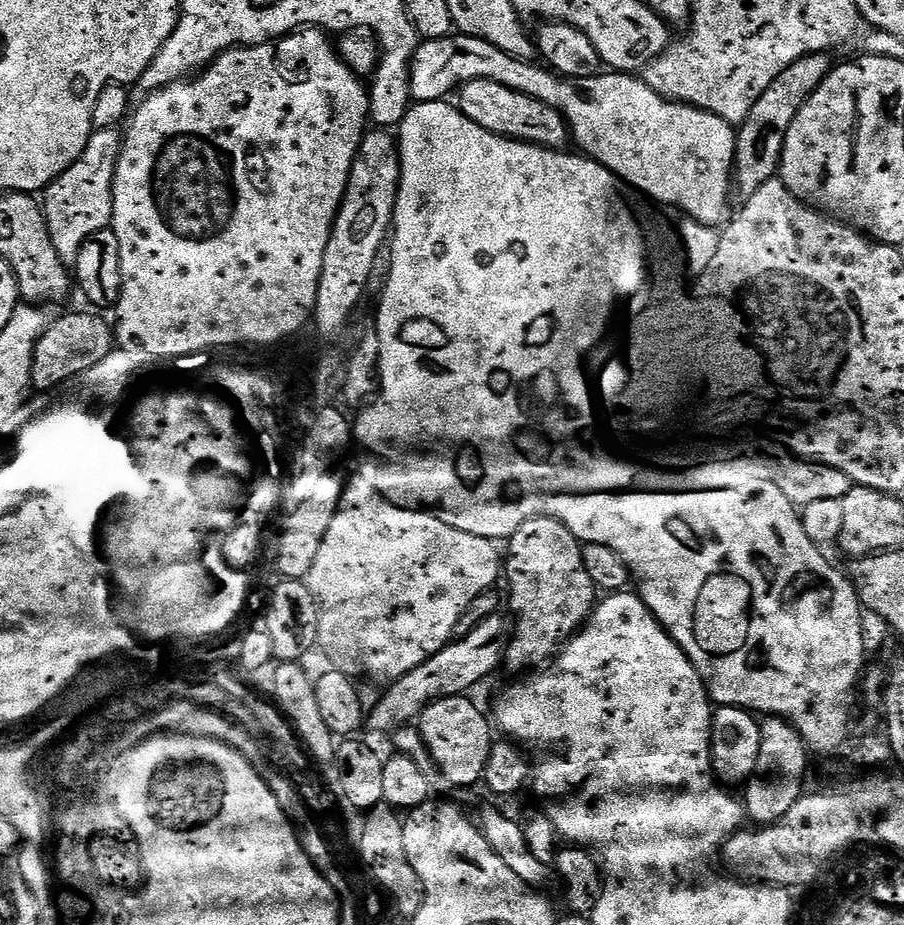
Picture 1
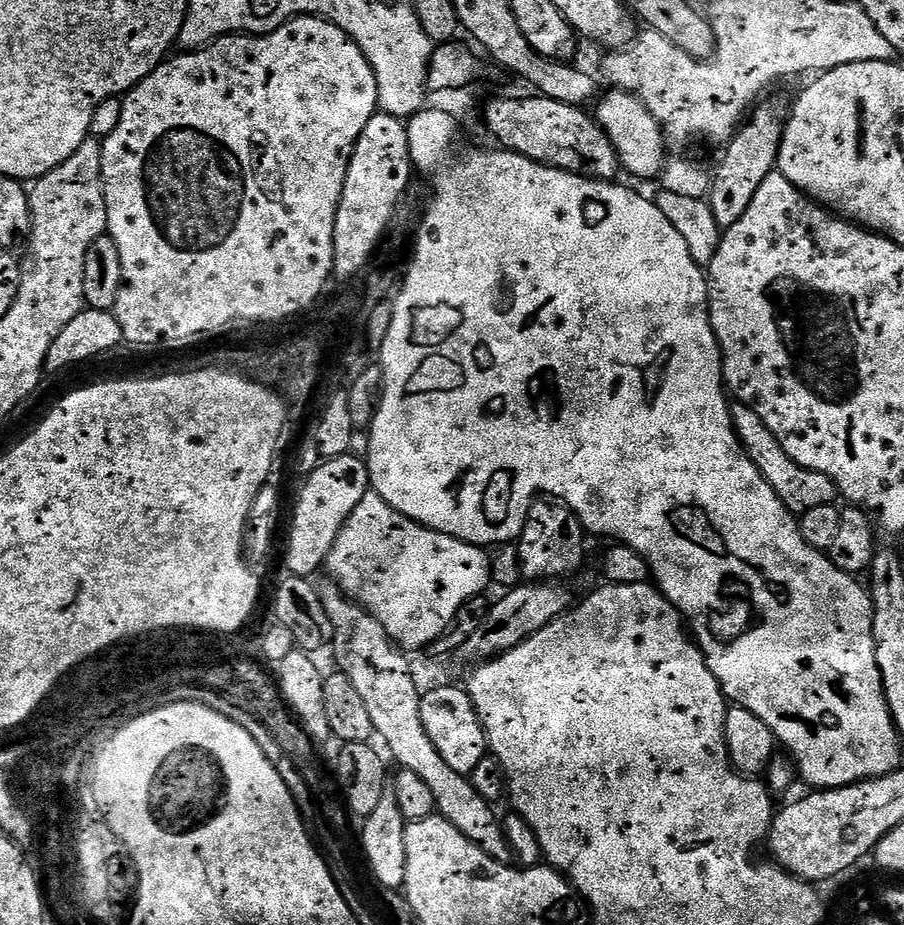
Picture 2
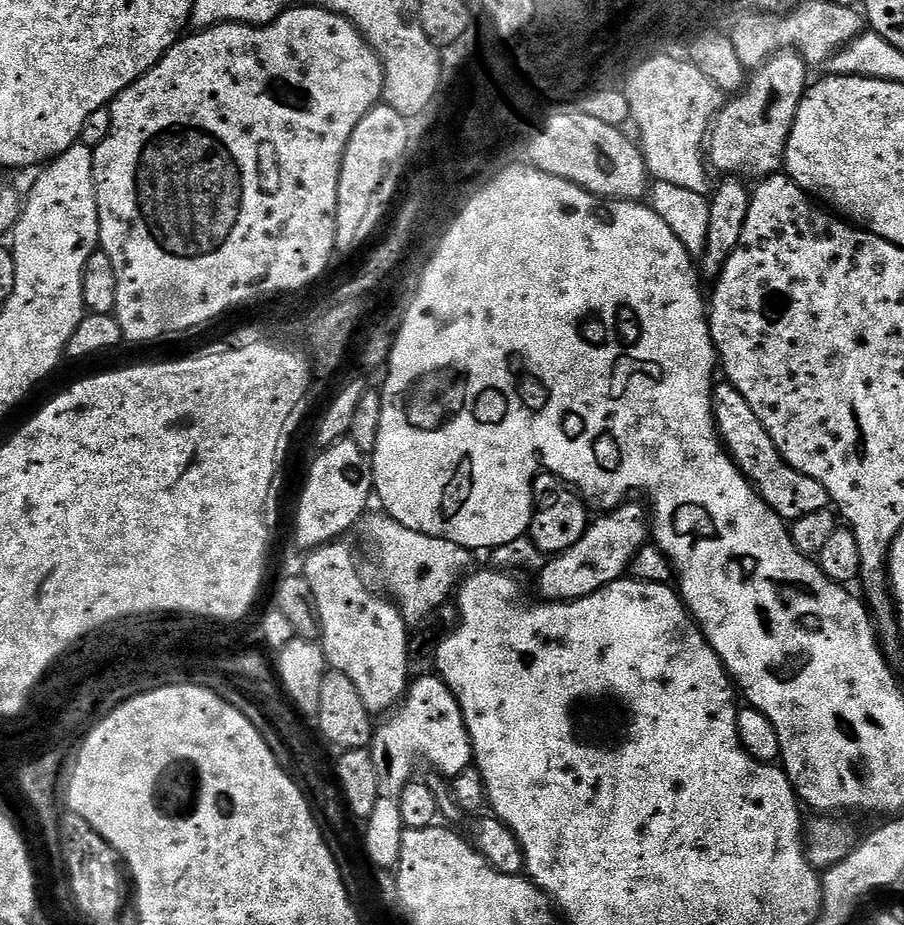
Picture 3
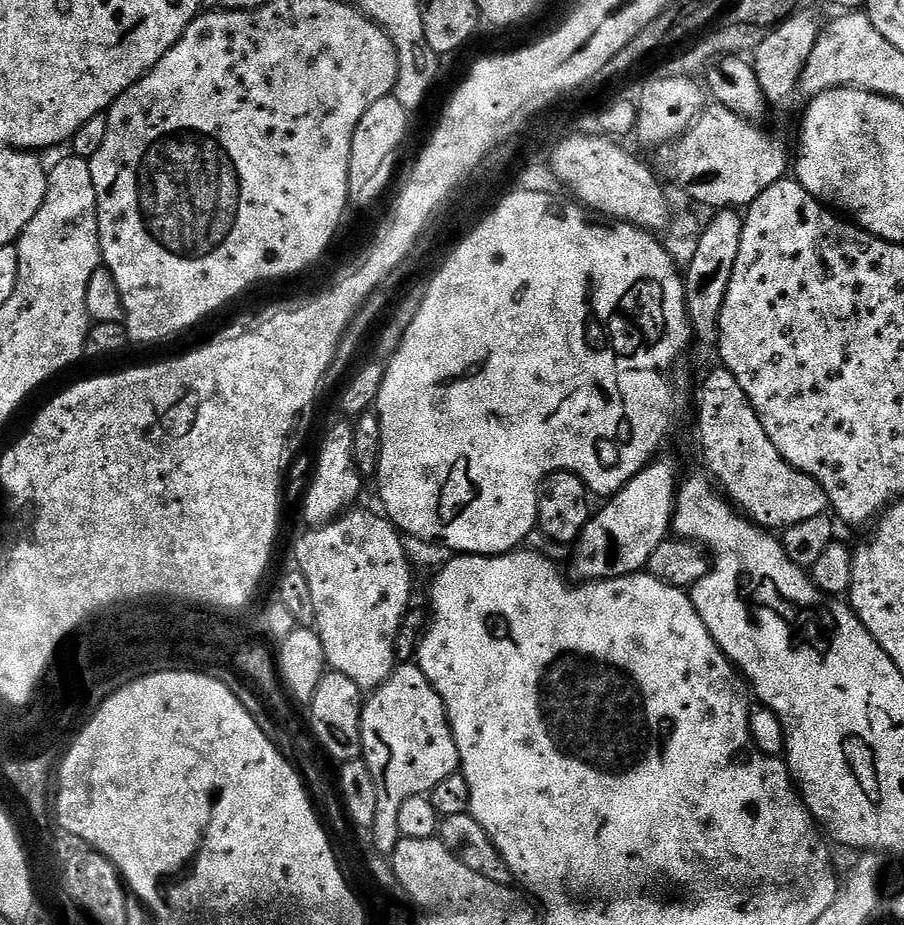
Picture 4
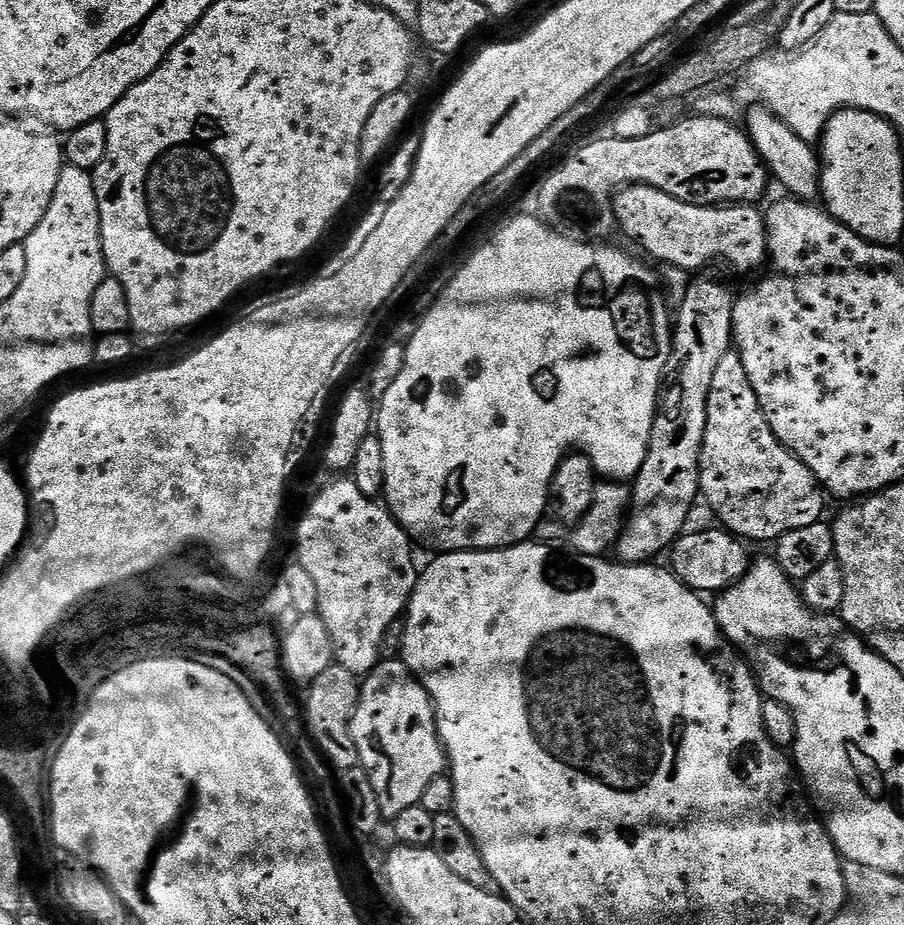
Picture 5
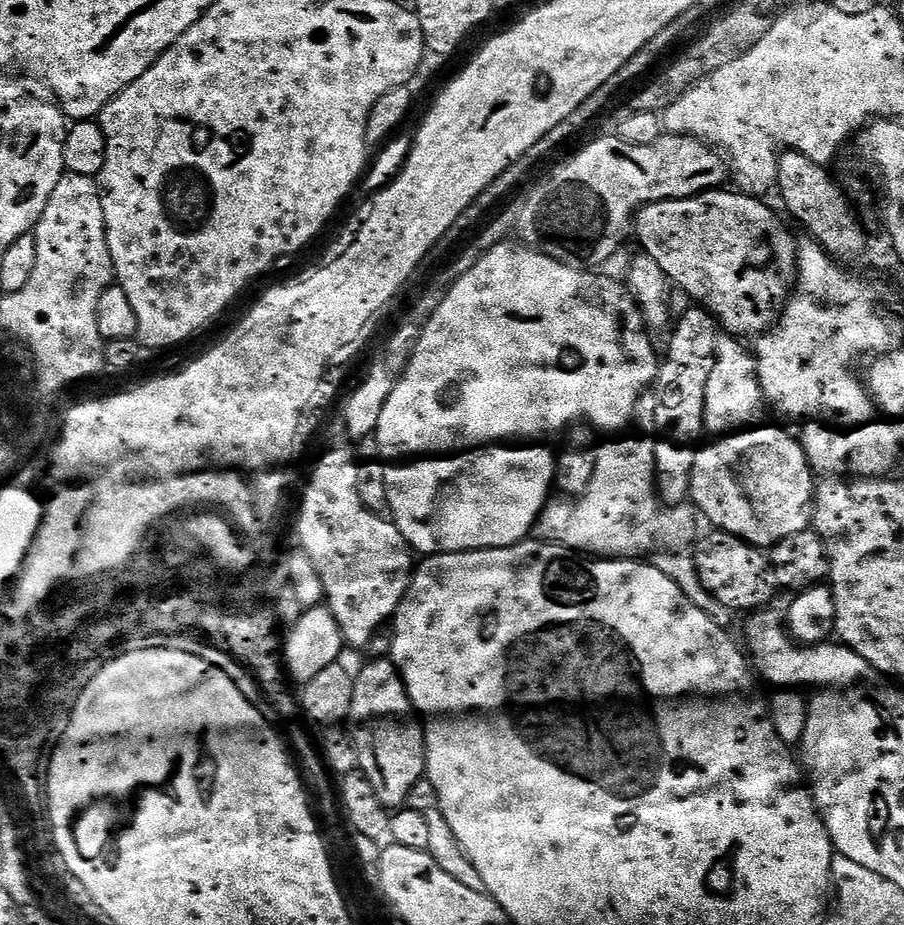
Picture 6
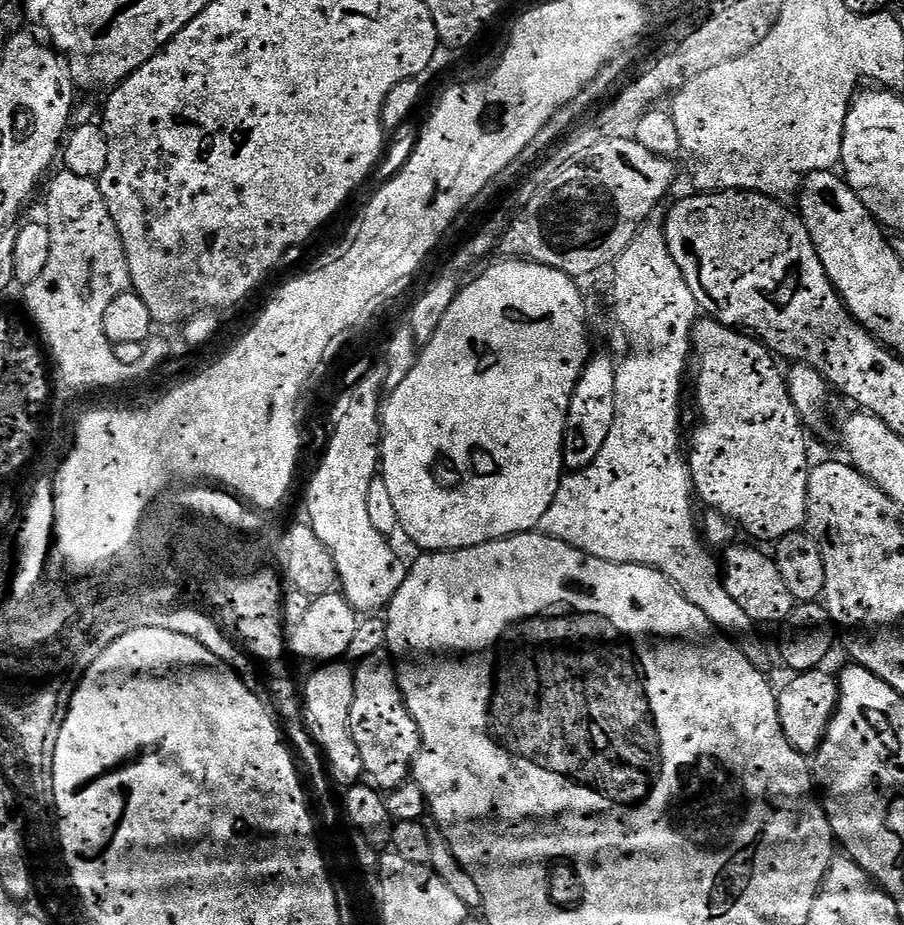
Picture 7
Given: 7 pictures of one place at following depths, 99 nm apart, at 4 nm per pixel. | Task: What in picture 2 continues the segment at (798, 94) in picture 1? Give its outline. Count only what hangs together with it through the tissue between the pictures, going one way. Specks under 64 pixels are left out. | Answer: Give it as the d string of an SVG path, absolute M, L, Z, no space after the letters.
M765 102L753 111L754 117L750 116L733 135L725 147L727 150L720 164L714 168L712 188L706 199L710 210L714 210L714 219L721 230L734 226L734 222L738 222L738 218L742 218L742 214L750 210L750 198L754 198L758 186L762 186L762 181L777 167L780 143L784 137L786 112L772 102Z

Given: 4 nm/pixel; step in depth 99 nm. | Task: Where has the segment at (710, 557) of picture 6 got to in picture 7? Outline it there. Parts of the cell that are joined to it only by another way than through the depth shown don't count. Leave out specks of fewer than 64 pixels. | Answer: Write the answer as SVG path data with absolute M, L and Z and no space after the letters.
M733 542L723 549L722 575L724 585L730 598L750 614L753 625L780 624L783 625L796 609L798 601L790 594L790 586L786 586L786 578L782 578L782 570L778 570L775 559L764 552L759 552L751 543L739 544Z

